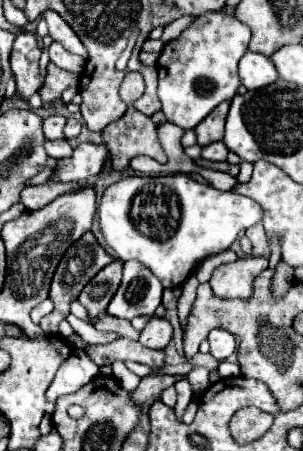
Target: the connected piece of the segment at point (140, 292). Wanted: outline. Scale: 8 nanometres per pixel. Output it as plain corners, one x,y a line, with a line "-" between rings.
127,261
123,269
123,281
111,299
107,313
121,319
153,315
161,305
161,295
161,281
147,267
139,265
139,261

